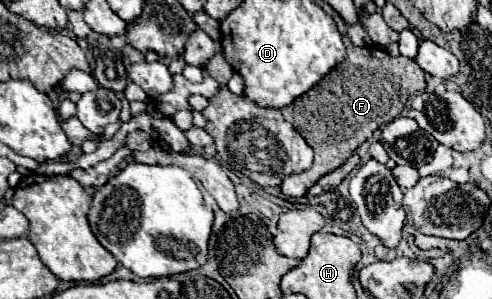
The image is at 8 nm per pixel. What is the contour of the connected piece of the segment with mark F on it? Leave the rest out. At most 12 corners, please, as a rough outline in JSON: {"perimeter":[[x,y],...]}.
{"perimeter":[[358,47],[282,109],[314,149],[302,197],[426,89],[408,57]]}

